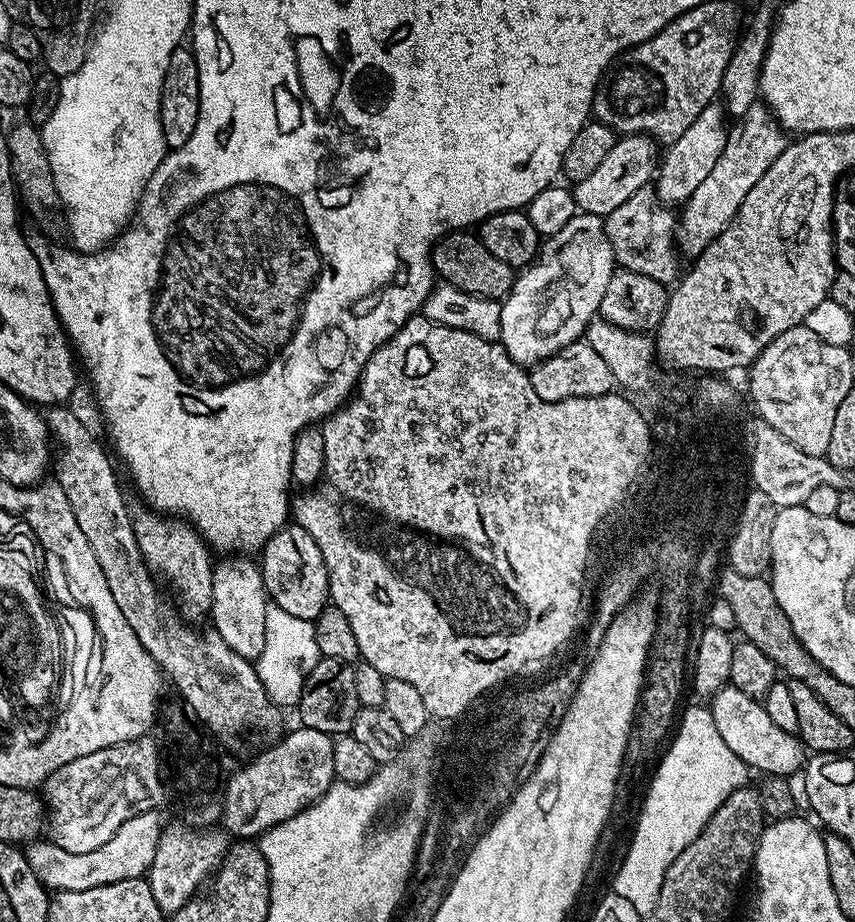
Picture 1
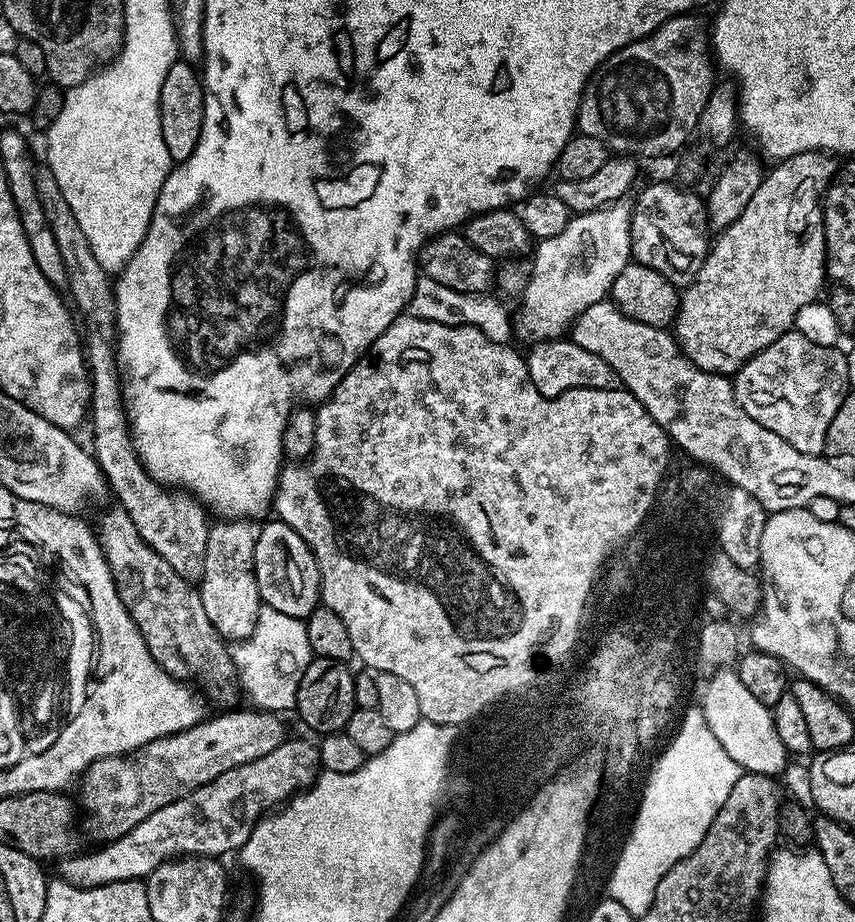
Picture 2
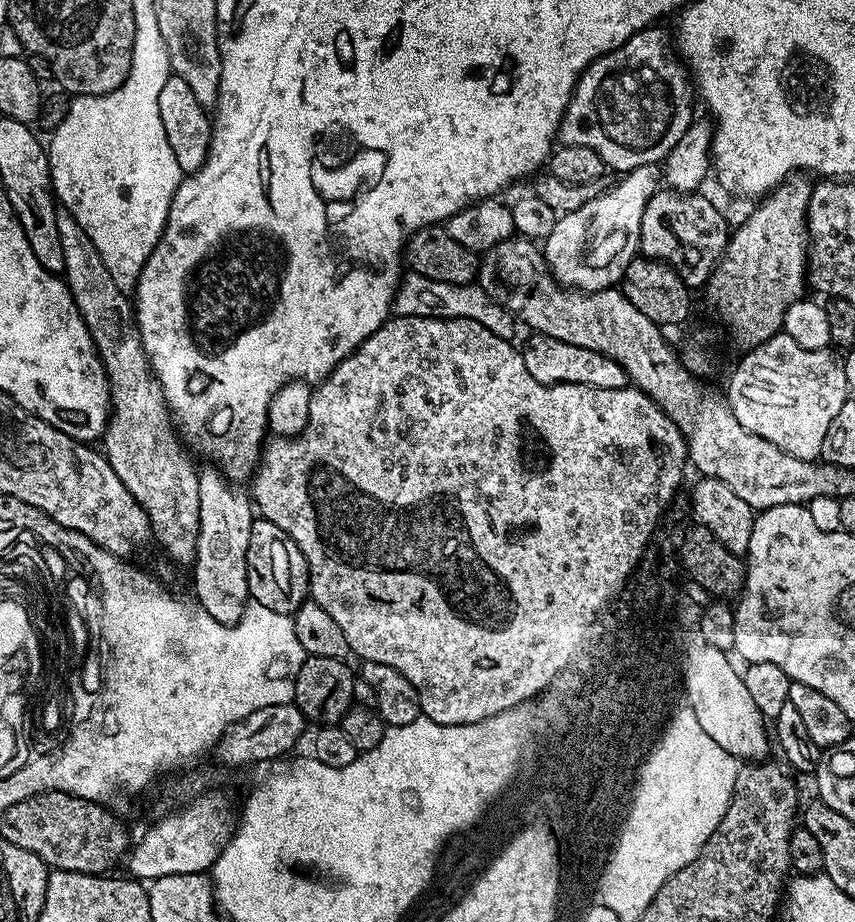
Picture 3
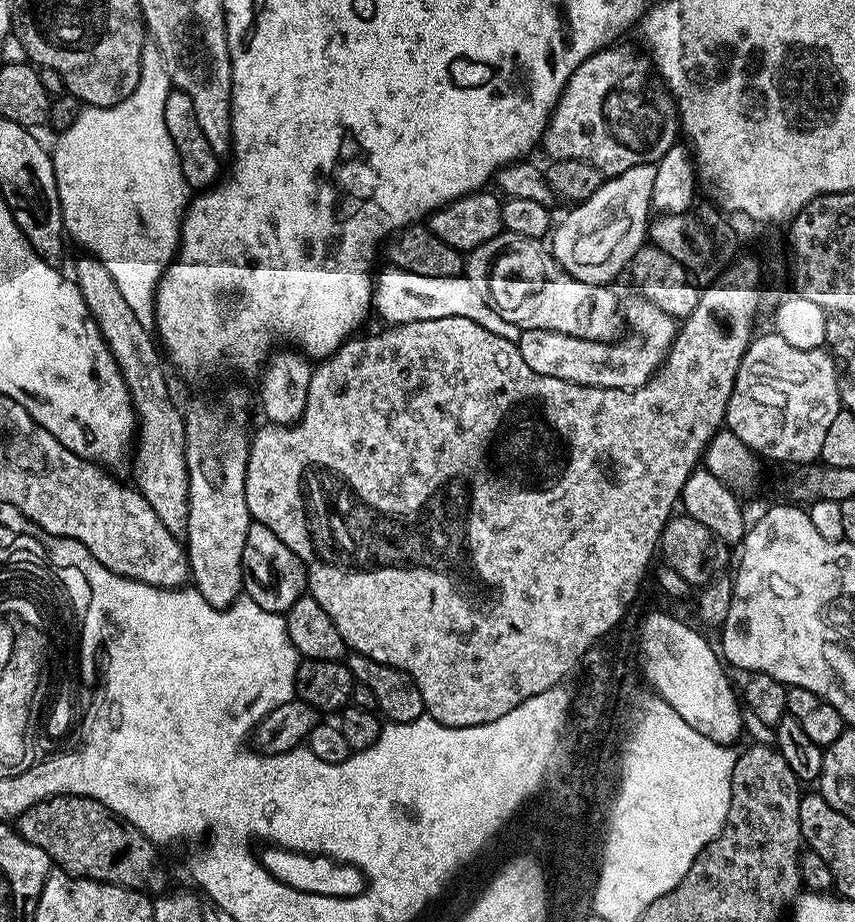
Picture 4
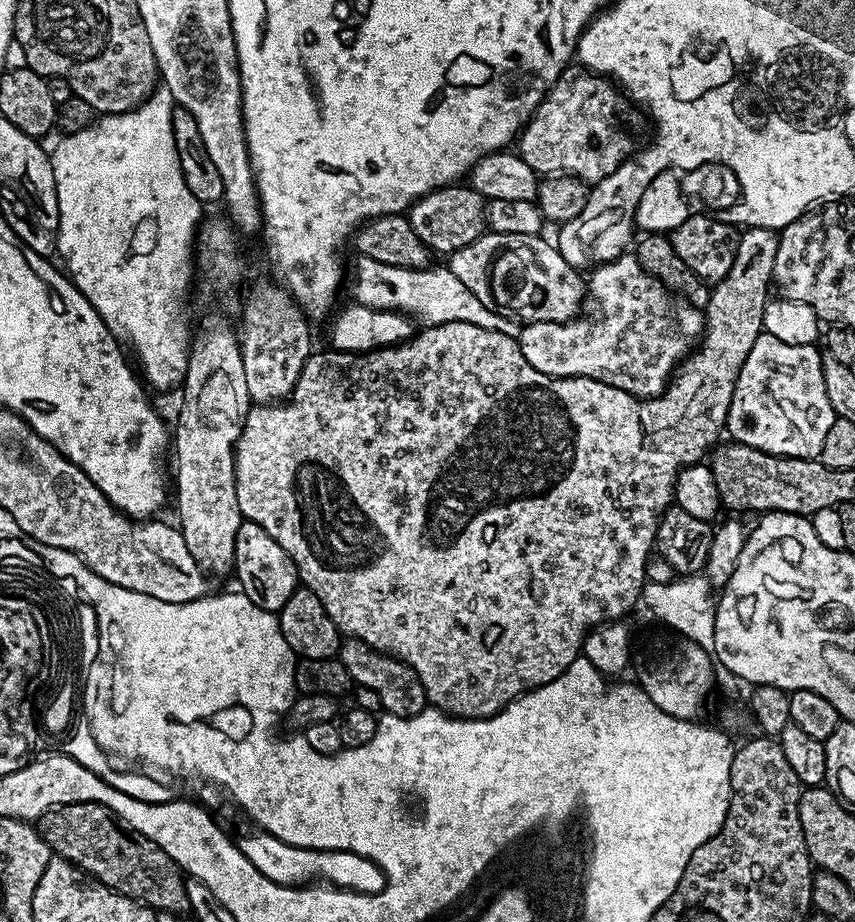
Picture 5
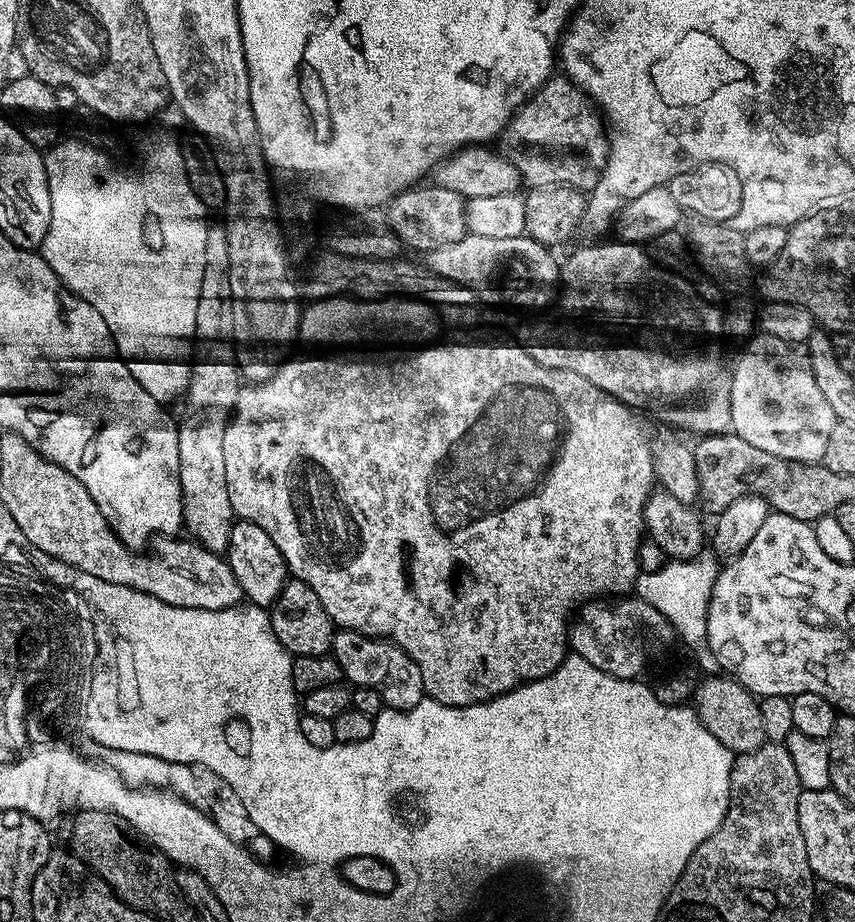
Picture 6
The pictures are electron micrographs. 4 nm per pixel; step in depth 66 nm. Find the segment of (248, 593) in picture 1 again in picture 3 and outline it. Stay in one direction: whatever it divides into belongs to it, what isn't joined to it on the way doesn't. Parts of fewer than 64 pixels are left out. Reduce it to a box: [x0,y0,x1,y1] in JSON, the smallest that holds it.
[191,466,254,624]

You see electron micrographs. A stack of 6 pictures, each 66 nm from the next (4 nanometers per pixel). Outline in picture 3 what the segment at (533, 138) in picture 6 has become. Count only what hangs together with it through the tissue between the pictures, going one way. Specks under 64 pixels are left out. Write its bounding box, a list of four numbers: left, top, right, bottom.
[559,26,694,174]

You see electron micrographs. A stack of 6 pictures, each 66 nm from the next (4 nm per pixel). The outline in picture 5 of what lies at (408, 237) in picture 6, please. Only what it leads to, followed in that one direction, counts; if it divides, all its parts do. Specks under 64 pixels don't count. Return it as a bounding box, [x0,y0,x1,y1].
[406,186,488,254]

